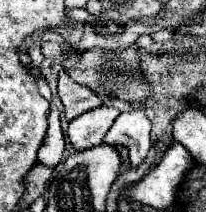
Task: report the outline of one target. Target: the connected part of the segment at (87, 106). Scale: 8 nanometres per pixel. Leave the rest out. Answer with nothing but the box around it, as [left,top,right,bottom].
[59,71,101,121]

